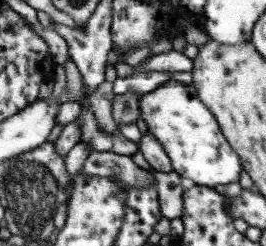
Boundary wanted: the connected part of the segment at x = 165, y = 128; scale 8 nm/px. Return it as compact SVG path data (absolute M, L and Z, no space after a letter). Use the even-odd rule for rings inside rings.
M168 80L138 100L139 116L144 117L148 131L162 143L173 170L190 178L196 185L213 188L240 180L242 161L226 141L215 116L200 100L193 83Z

